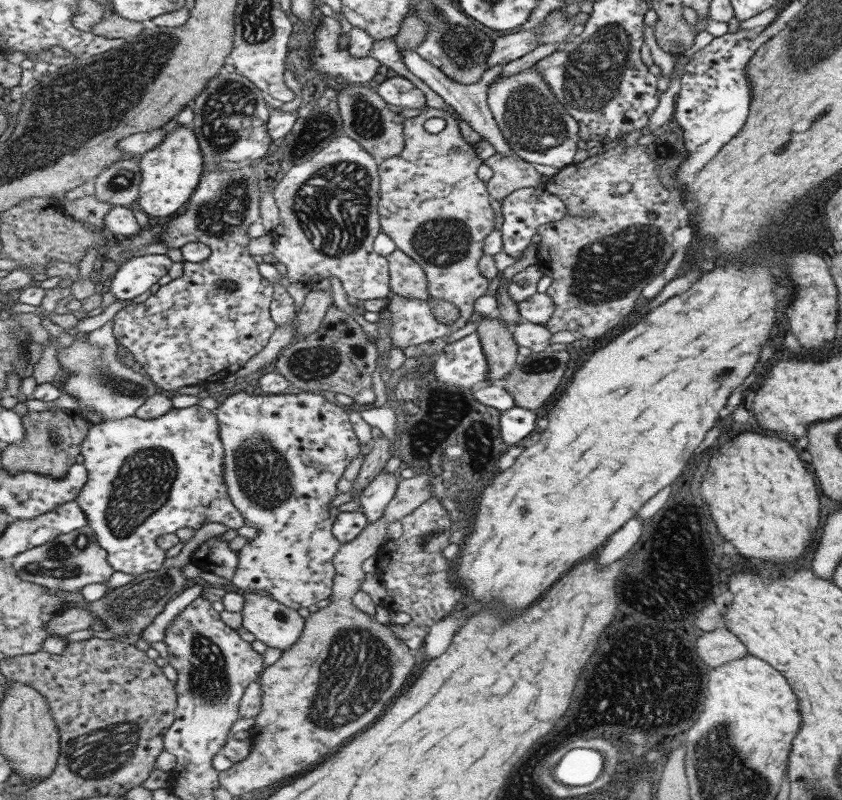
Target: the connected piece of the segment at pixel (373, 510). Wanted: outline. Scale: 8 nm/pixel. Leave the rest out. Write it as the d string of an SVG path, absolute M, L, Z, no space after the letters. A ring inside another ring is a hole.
M381 471L359 493L357 500L359 500L361 510L367 519L366 524L371 524L382 516L385 505L393 497L399 480L398 472L388 473L388 471Z

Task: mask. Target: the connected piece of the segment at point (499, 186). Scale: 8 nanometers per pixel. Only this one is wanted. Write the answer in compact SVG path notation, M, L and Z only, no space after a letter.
M494 152L482 164L486 164L492 172L491 178L486 182L486 190L491 200L501 203L511 192L544 186L544 182L539 183L540 174L533 169L533 165L513 155Z

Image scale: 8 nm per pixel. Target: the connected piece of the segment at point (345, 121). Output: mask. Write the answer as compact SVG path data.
M343 84L339 87L337 104L344 134L357 142L377 164L401 152L404 145L402 122L405 119L389 111L386 102L376 91L368 89L367 84Z

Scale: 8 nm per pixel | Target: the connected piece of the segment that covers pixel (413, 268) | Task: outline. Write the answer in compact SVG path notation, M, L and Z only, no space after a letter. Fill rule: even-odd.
M393 250L386 257L390 294L407 298L425 298L426 280L423 270L404 252Z

